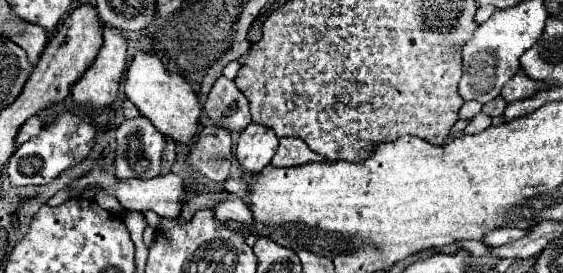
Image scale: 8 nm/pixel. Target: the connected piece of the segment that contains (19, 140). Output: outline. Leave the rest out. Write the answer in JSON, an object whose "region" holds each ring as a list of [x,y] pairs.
{"region":[[[38,116],[28,118],[28,120],[22,124],[22,128],[18,130],[18,134],[16,134],[16,148],[18,148],[18,146],[22,146],[28,138],[36,136],[36,134],[40,132],[40,128],[42,128],[42,126],[44,126],[44,124],[42,124],[42,120],[40,120]]]}

